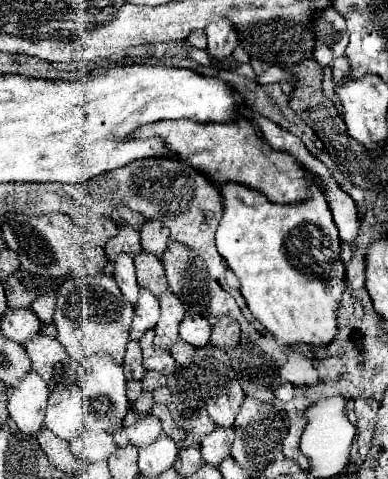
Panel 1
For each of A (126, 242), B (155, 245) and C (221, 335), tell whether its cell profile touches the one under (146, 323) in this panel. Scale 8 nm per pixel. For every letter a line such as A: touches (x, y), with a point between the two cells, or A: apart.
A: apart
B: apart
C: apart

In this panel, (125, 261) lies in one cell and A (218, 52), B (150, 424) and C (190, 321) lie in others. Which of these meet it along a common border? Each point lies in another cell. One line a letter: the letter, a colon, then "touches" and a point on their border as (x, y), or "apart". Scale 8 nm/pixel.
A: apart
B: apart
C: apart

